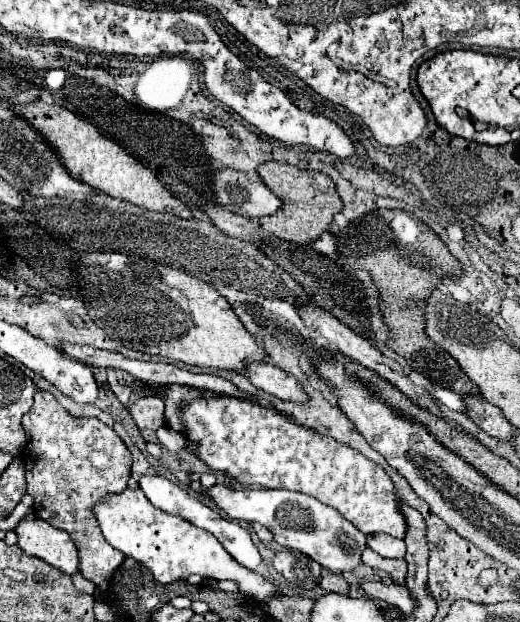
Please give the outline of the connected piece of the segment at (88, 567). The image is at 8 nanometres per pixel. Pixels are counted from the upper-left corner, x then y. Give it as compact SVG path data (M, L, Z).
M35 392L31 410L23 416L27 436L27 456L23 458L27 476L27 494L35 500L35 514L69 532L79 548L81 574L93 580L103 592L109 592L115 570L123 564L125 554L115 550L101 534L93 508L111 494L121 494L127 488L131 474L131 452L123 440L97 418L71 416L51 392Z

